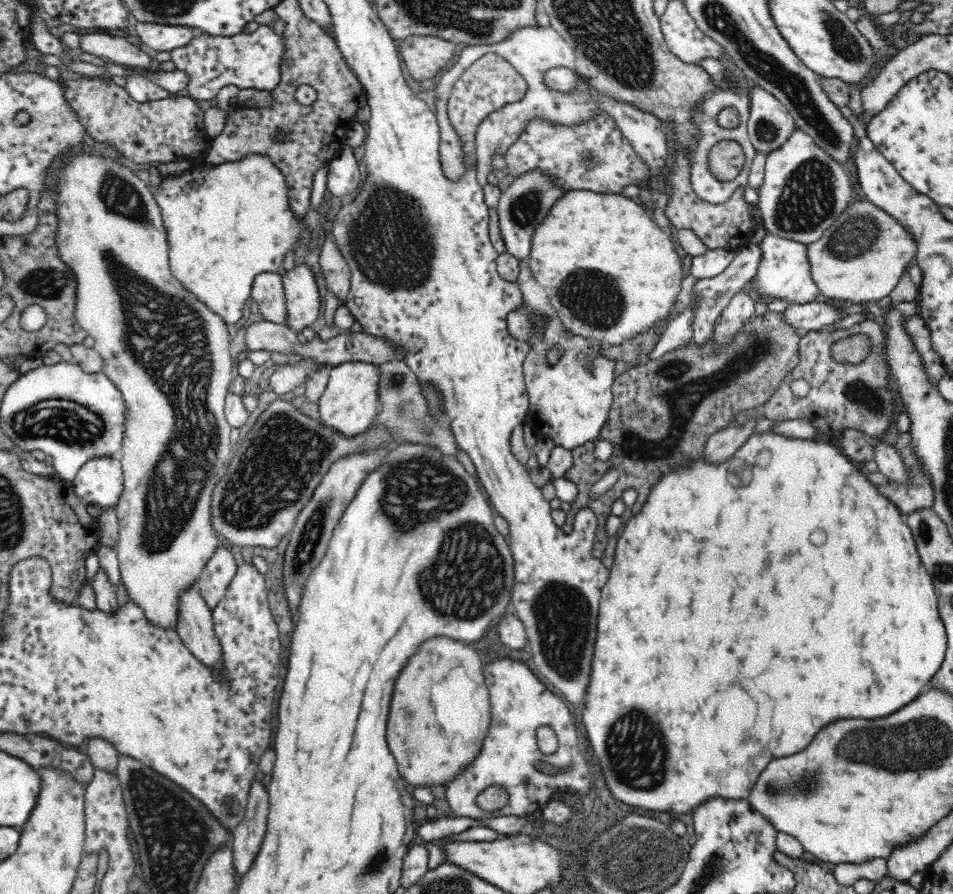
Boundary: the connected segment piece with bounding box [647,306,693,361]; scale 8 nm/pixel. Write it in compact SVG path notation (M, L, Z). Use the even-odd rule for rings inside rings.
M690 306L672 319L662 333L655 348L647 355L647 361L656 360L672 350L693 342L692 311Z

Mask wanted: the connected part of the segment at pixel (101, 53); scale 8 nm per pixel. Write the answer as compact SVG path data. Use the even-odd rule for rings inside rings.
M102 32L83 34L80 37L83 52L114 61L118 65L128 64L139 69L150 68L150 55L127 38Z

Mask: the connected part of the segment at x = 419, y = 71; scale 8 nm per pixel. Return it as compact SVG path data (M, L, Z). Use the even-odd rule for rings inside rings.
M416 35L402 39L398 50L410 76L418 82L438 77L456 52L453 42Z

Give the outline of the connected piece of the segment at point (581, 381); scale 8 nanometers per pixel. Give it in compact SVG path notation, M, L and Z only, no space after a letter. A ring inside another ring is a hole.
M525 258L519 261L517 283L522 289L523 305L509 314L508 331L516 339L528 339L531 335L531 322L528 310L540 312L549 318L544 336L532 338L532 350L524 360L523 373L529 397L529 412L524 423L541 437L555 442L555 446L567 449L582 446L585 442L596 440L600 428L607 421L613 400L611 387L616 374L616 359L604 353L604 346L588 337L580 337L564 327L559 314L548 298L546 289L534 278L534 273ZM552 350L561 353L558 363L548 363Z

